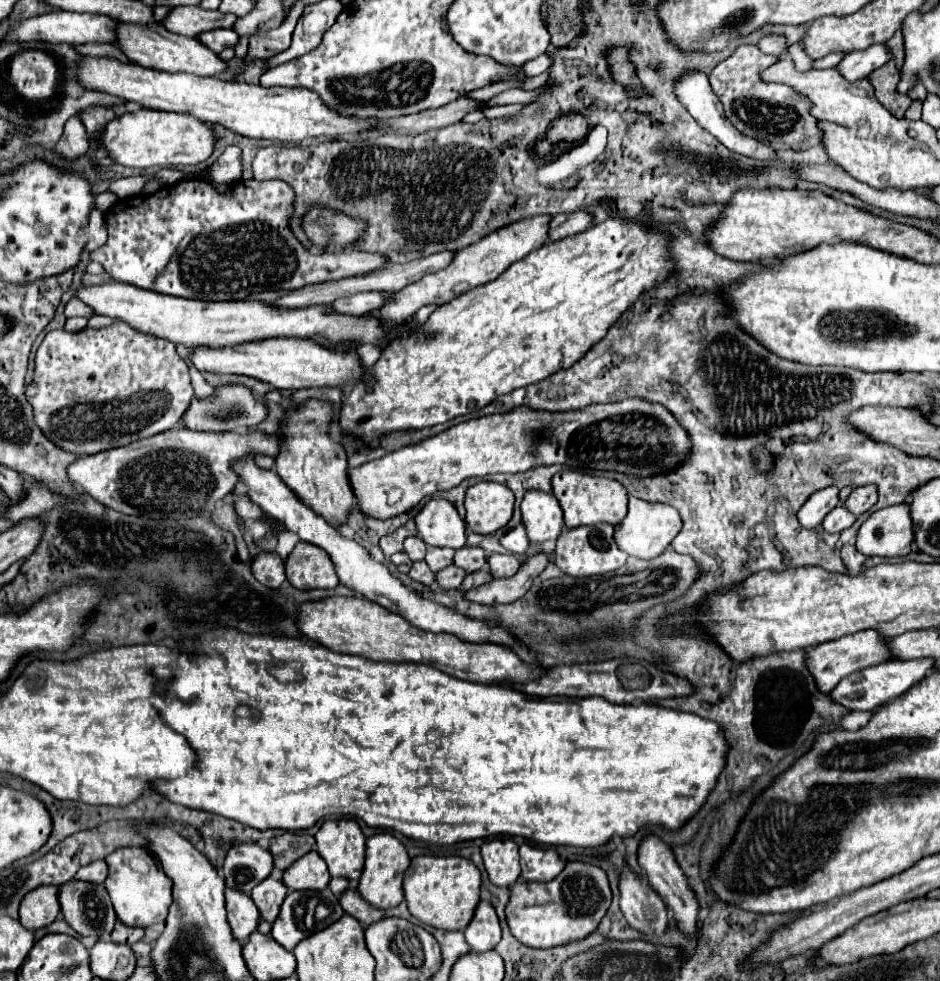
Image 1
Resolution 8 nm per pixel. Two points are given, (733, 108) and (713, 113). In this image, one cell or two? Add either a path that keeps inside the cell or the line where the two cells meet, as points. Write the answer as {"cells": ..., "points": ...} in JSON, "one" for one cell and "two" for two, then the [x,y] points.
{"cells":"two","points":[[708,74],[713,91],[723,104],[724,114],[726,118],[730,119],[734,128],[737,128],[742,134],[751,136],[771,146],[775,151]]}

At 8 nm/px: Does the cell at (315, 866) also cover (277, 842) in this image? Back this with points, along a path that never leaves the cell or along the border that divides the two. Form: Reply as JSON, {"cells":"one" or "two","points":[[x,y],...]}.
{"cells":"two","points":[[281,875],[288,868],[291,868],[292,864],[296,863],[296,860],[305,856],[309,851],[316,849]]}

